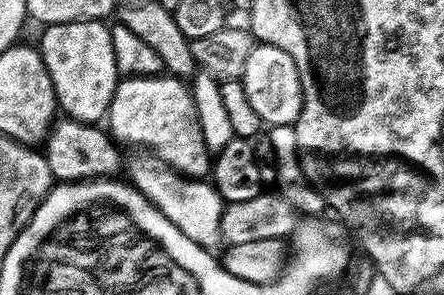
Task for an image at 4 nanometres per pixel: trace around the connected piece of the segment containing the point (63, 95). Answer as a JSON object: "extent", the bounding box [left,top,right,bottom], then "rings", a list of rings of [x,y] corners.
{"extent":[39,20,119,124],"rings":[[[80,20],[50,24],[42,31],[45,33],[41,36],[39,51],[55,86],[58,109],[68,119],[84,124],[97,124],[106,119],[119,79],[109,30],[106,21]]]}

